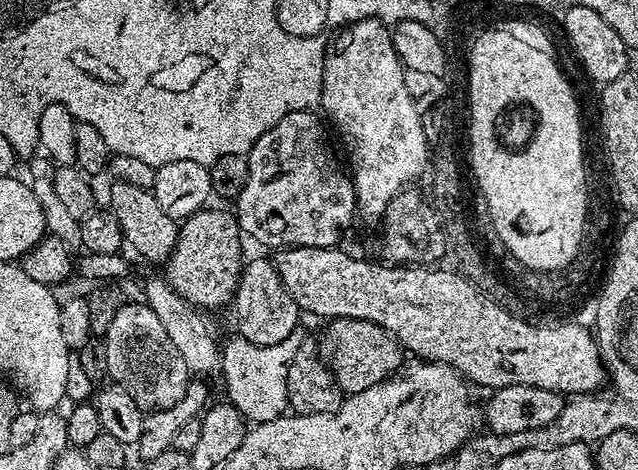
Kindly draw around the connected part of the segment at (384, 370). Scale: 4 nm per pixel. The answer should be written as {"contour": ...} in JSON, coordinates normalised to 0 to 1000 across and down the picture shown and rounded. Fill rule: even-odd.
{"contour":[[[547,674],[516,681],[508,700],[508,719],[498,726],[498,757],[509,781],[520,791],[534,838],[566,836],[592,815],[610,809],[622,791],[630,745],[619,719],[602,700],[578,683]]]}

